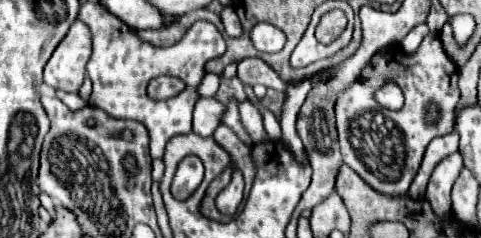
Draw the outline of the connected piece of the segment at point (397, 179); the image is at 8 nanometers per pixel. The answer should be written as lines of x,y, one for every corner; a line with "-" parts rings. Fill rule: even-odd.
428,34
414,53
402,53
396,45
376,51
360,69
356,83
340,91
336,99
336,127
344,163
380,193
406,193
420,167
428,143
434,137
454,131
454,107
460,101
456,79
458,67
446,57
446,51
436,34
-
398,65
402,65
402,71
396,71
-
384,79
396,79
396,85
402,89
402,109
388,111
386,107
380,107
376,99
372,99
372,91
376,91
-
428,101
434,101
440,109
442,119
436,125
428,125
424,121
424,109

